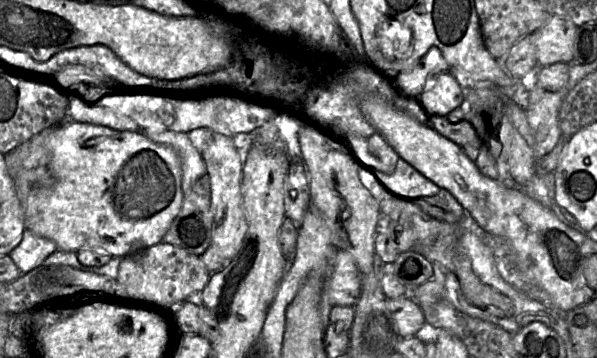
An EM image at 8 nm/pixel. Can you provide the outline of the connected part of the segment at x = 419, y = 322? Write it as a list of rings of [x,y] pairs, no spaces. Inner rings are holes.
[[[408,296],[386,298],[386,304],[393,317],[396,333],[401,338],[416,335],[426,322],[423,309]]]

